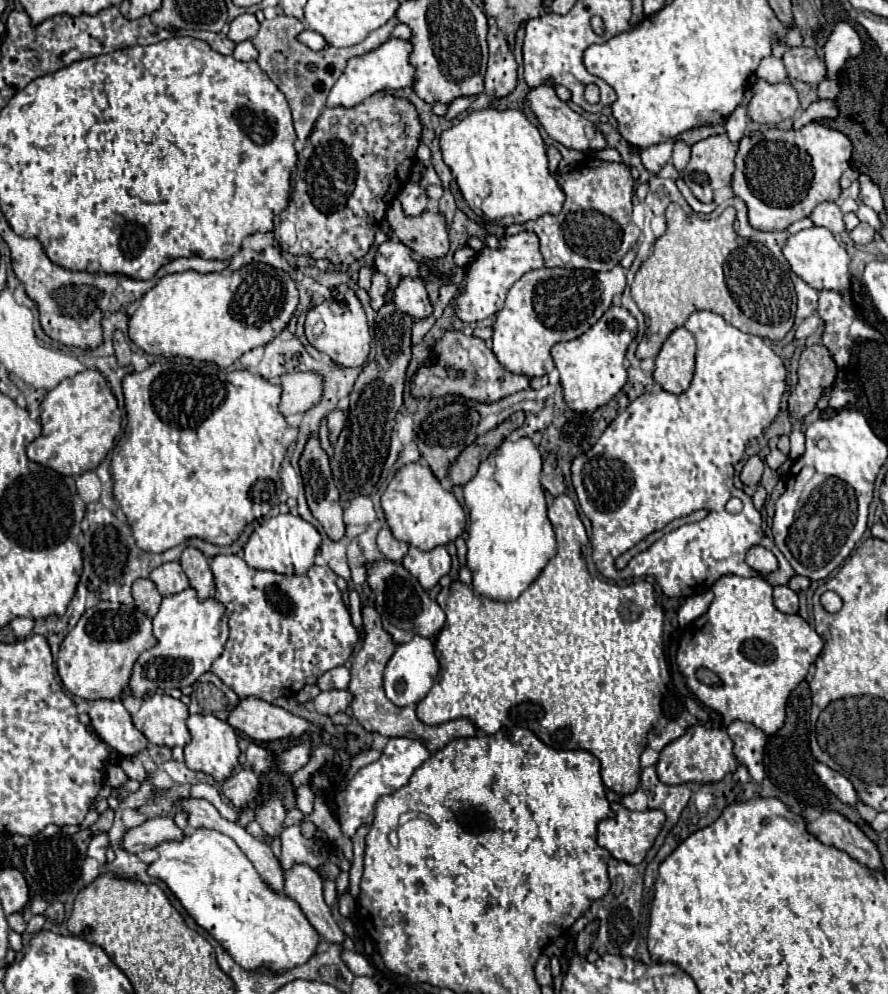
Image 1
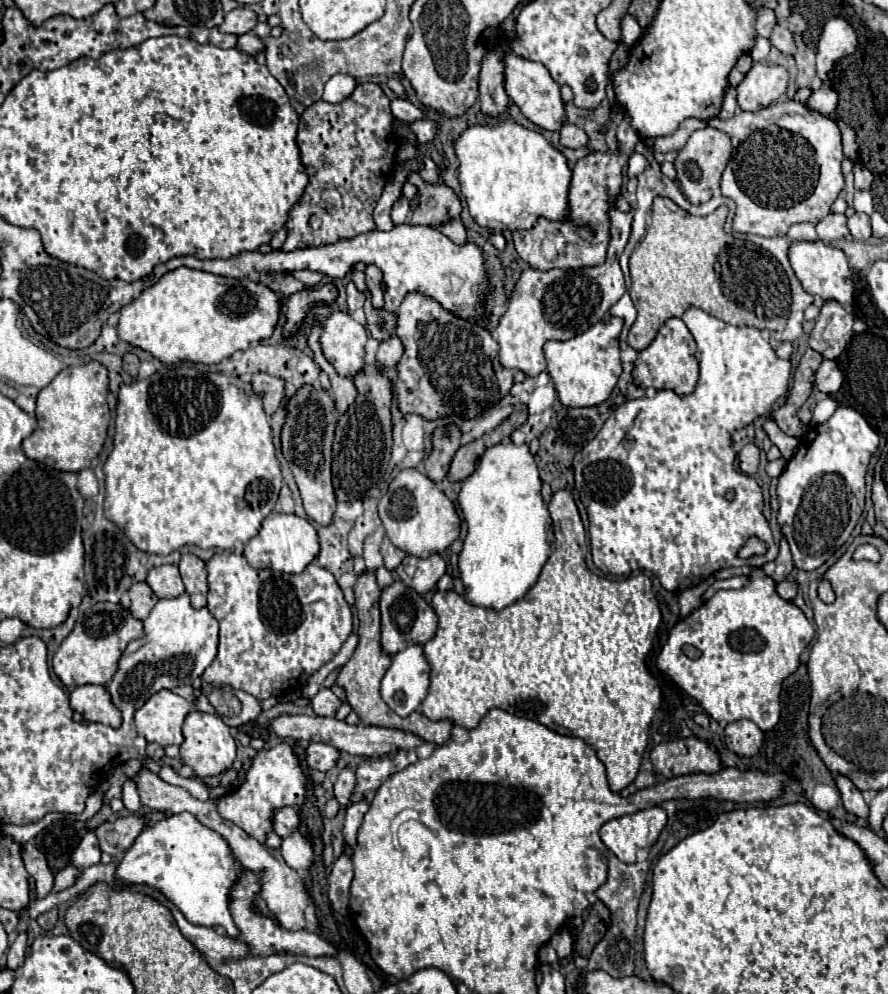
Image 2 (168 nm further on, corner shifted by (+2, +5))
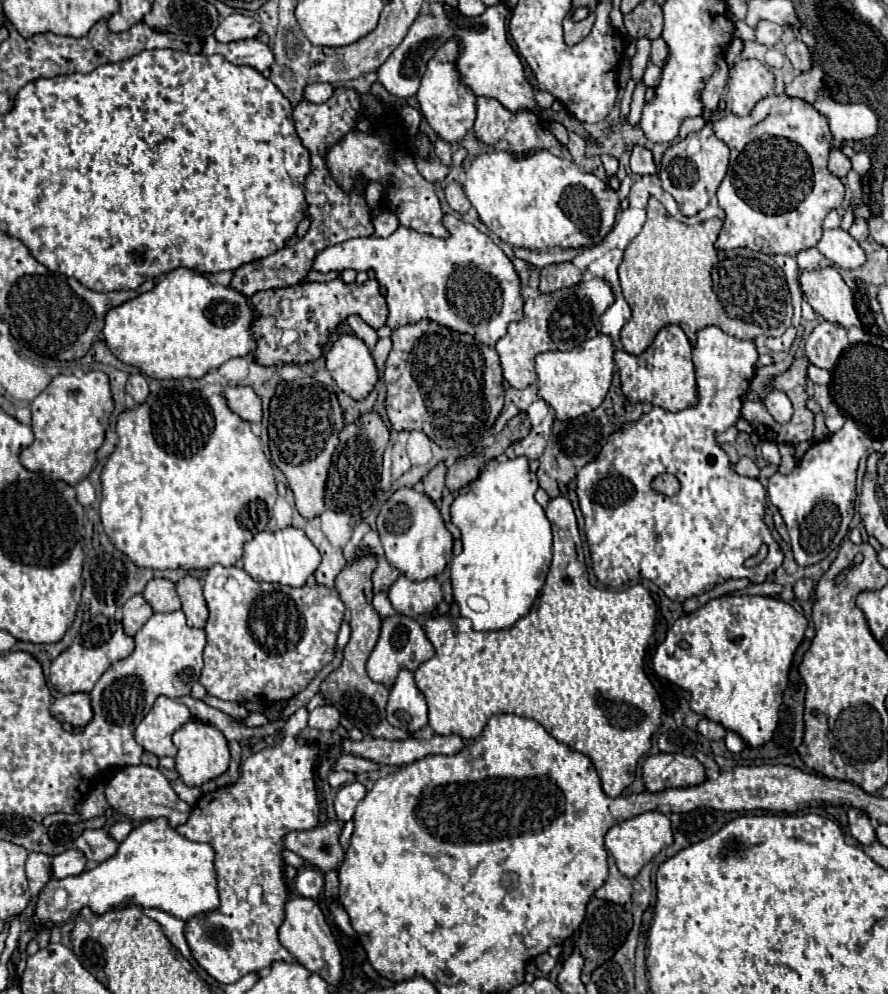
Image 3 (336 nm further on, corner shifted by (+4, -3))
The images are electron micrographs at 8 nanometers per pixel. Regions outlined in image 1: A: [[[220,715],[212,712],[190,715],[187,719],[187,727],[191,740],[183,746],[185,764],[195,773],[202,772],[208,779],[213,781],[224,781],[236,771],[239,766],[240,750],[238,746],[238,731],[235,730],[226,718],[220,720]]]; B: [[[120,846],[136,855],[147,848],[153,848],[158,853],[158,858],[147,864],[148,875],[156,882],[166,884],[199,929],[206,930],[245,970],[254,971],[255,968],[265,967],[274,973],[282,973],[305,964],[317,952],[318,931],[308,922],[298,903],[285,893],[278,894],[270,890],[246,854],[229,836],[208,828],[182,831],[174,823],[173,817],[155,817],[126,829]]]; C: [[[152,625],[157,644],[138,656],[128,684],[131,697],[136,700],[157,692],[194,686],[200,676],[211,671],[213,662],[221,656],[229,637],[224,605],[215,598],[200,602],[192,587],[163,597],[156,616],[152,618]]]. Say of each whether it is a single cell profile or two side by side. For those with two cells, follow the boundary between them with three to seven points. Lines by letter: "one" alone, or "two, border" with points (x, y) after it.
A: one
B: two, border (185, 831), (179, 839), (162, 841), (153, 848)
C: one

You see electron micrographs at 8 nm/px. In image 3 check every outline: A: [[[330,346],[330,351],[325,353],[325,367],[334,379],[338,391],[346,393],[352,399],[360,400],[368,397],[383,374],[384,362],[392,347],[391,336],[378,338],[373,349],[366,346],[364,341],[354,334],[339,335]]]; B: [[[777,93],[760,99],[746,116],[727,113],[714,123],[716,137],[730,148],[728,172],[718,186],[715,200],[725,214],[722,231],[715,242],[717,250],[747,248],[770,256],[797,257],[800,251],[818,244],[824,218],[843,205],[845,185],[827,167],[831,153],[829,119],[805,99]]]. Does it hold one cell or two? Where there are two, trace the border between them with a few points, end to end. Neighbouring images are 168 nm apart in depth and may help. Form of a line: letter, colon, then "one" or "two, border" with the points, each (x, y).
A: two, border (371, 349), (370, 354), (377, 371), (381, 375)
B: one

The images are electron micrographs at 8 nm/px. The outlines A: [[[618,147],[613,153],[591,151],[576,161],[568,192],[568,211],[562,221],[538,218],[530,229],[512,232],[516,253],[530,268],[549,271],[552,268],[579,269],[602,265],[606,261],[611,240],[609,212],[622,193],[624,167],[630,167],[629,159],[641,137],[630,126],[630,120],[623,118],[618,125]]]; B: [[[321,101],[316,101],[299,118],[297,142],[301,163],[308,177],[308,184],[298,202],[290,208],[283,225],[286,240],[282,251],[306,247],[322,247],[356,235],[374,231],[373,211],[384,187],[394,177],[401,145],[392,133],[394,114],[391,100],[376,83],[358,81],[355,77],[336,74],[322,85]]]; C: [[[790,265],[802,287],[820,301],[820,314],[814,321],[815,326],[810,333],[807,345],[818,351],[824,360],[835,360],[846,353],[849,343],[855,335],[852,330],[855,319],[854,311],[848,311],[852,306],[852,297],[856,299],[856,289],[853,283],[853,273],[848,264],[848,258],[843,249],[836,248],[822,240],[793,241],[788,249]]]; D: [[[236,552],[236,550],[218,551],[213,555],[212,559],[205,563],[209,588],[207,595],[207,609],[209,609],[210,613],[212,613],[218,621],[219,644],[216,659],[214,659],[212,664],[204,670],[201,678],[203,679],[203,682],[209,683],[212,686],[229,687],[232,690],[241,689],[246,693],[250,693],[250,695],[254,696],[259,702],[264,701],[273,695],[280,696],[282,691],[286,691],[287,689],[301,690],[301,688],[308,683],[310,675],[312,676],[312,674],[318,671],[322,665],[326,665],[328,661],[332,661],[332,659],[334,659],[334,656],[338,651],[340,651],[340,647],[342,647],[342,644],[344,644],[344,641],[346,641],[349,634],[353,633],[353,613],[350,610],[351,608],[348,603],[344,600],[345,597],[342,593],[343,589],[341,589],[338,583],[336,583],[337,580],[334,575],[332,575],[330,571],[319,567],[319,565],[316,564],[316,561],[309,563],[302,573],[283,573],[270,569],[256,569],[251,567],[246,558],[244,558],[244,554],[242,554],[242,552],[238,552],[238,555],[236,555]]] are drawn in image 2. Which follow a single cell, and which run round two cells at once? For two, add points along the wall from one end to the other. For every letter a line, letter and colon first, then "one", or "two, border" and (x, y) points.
A: one
B: two, border (359, 81), (351, 95), (340, 102), (332, 103), (321, 100)
C: two, border (821, 302), (833, 298), (847, 306)
D: one

